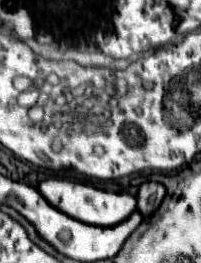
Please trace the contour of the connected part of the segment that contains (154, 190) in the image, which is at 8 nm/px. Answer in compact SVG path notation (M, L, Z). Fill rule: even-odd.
M150 181L150 183L140 185L138 195L136 195L136 199L138 199L138 211L140 211L144 217L152 215L152 213L158 209L158 205L162 203L164 195L166 195L166 189L164 189L164 185L160 185L160 183Z

